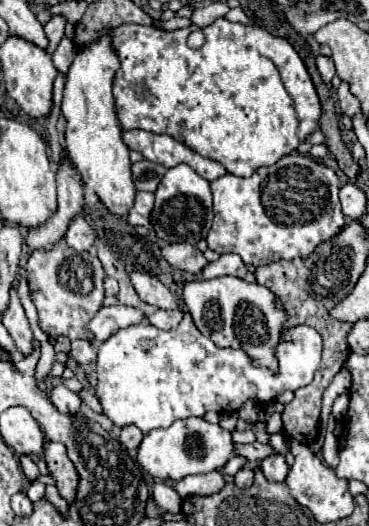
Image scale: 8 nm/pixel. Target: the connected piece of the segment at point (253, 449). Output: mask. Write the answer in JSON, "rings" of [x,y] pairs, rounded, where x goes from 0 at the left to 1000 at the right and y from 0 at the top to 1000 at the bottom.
{"rings":[[[688,838],[688,842],[678,842],[678,846],[640,846],[640,861],[634,861],[634,865],[650,865],[650,869],[661,869],[672,880],[694,884],[694,880],[705,880],[715,869],[743,865],[743,854],[737,854],[732,846],[710,846],[710,842]]]}

